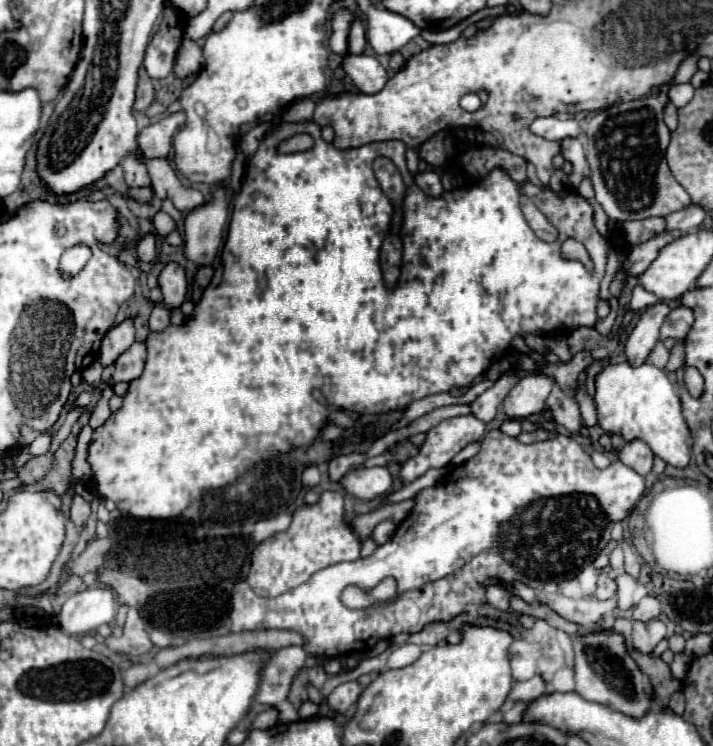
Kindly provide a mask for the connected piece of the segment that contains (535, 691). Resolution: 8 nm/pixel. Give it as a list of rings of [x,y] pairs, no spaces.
[[[535,674],[535,676],[529,678],[529,680],[515,682],[513,688],[511,688],[509,698],[521,700],[521,702],[531,702],[531,700],[539,698],[541,694],[545,694],[545,680],[543,680],[539,674]]]

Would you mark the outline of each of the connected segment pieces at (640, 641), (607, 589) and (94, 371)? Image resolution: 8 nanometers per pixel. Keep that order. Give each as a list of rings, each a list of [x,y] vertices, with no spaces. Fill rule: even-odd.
[[[633,620],[633,646],[639,652],[653,652],[653,648],[667,638],[667,628],[661,620],[649,620],[649,622],[639,622]]]
[[[601,572],[599,580],[597,580],[597,598],[607,600],[607,598],[611,598],[615,594],[615,590],[617,590],[615,580],[607,572]]]
[[[93,362],[91,366],[87,366],[87,368],[83,370],[83,378],[85,378],[91,386],[97,386],[97,384],[101,382],[101,370],[103,370],[103,366],[101,366],[99,362]]]

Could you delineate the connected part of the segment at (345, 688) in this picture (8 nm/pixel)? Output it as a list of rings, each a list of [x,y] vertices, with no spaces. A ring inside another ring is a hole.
[[[345,682],[341,686],[337,686],[331,694],[329,694],[329,706],[341,714],[345,714],[351,704],[355,704],[361,696],[361,684],[359,682]]]

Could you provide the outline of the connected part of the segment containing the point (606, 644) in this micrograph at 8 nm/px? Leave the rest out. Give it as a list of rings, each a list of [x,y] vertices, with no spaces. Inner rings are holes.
[[[597,622],[597,632],[571,636],[573,642],[573,672],[575,672],[575,692],[589,702],[601,702],[613,710],[627,716],[643,716],[649,706],[649,678],[637,668],[635,660],[629,656],[623,634],[609,632]]]

